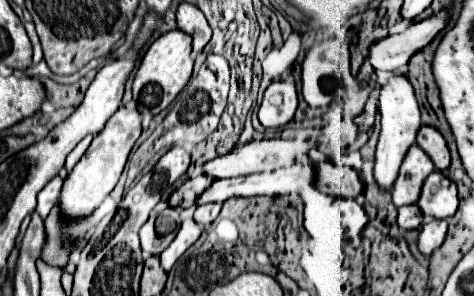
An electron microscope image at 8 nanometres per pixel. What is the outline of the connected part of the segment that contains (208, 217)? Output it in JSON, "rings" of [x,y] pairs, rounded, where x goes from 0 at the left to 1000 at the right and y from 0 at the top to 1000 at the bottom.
{"rings":[[[428,689],[428,696],[416,696],[411,750],[424,757],[424,764],[437,764],[437,757],[445,757],[458,736],[462,709],[466,709],[466,689]]]}

